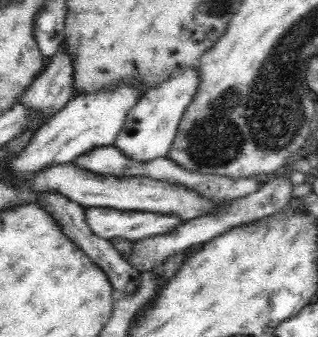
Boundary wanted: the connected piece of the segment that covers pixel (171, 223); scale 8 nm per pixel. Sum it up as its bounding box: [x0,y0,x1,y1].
[83,207,184,242]

